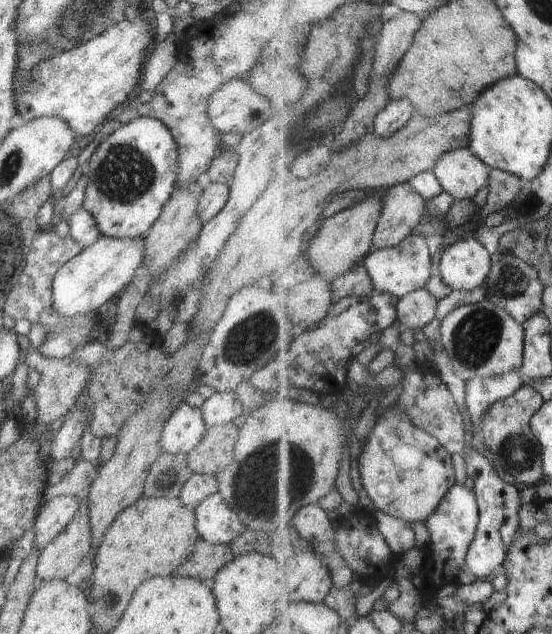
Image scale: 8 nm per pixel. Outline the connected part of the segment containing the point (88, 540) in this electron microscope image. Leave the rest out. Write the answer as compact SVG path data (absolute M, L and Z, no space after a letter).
M87 499L80 500L76 516L50 544L42 548L36 568L39 580L66 580L77 570L78 564L89 556L92 550L92 536L88 503Z

